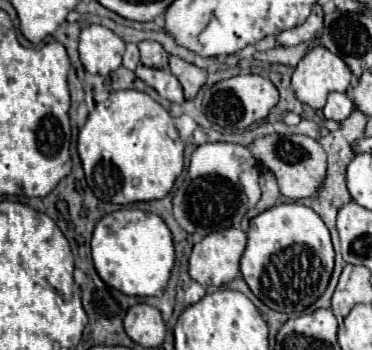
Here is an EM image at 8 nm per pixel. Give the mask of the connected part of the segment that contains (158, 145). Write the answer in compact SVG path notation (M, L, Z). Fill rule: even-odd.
M135 89L115 91L109 95L107 101L97 103L95 109L89 113L87 123L79 131L77 141L77 151L83 163L87 185L97 199L117 205L163 199L171 191L175 179L183 173L183 149L185 145L177 135L169 111L153 101L149 95Z

